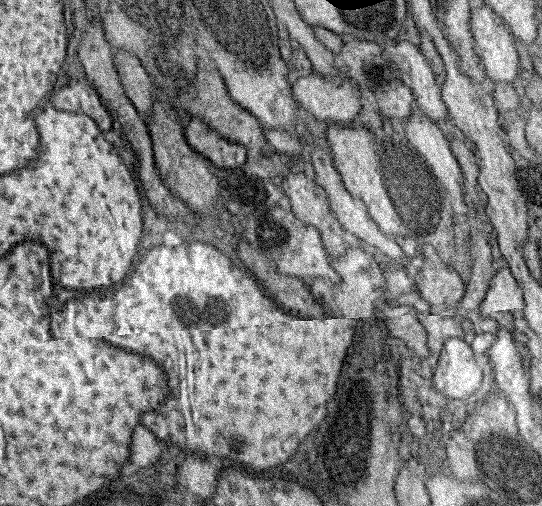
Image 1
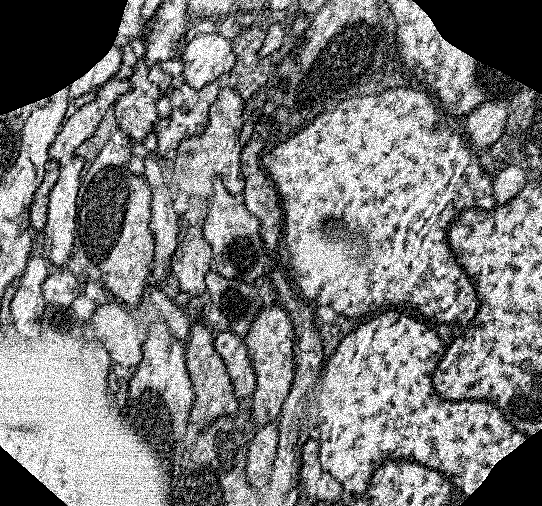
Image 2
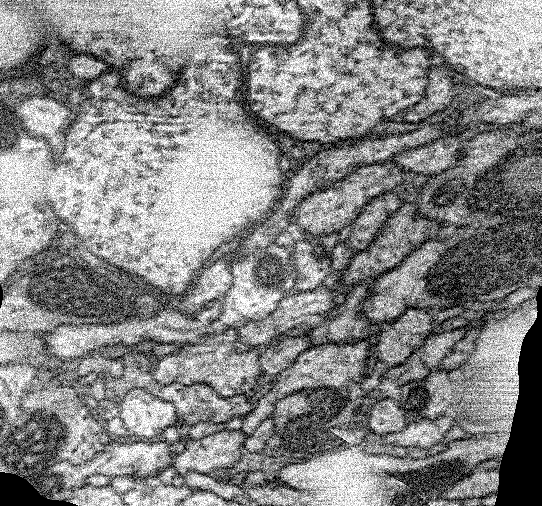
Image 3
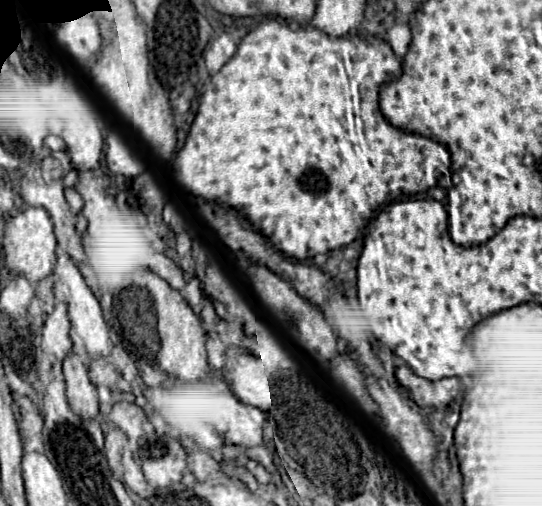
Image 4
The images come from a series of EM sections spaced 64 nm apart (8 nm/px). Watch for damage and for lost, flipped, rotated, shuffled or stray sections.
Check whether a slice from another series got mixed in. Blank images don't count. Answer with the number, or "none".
none

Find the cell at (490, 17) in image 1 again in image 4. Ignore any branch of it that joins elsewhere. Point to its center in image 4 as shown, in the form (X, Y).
(46, 496)

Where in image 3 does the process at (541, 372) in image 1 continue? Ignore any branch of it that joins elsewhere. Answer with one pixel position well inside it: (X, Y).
(121, 483)

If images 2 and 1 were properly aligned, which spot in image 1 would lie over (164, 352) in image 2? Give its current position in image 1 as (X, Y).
(278, 113)

